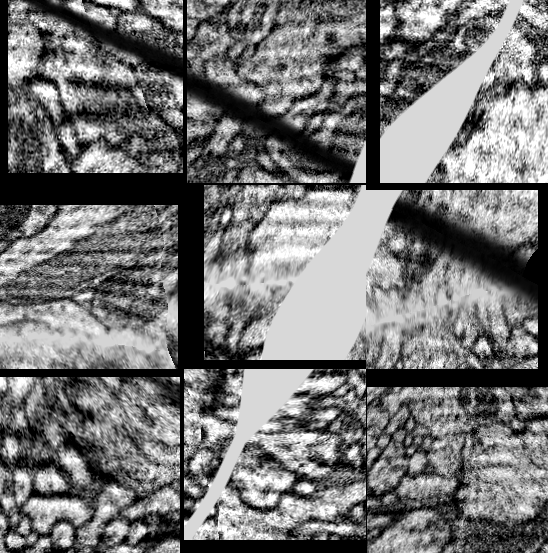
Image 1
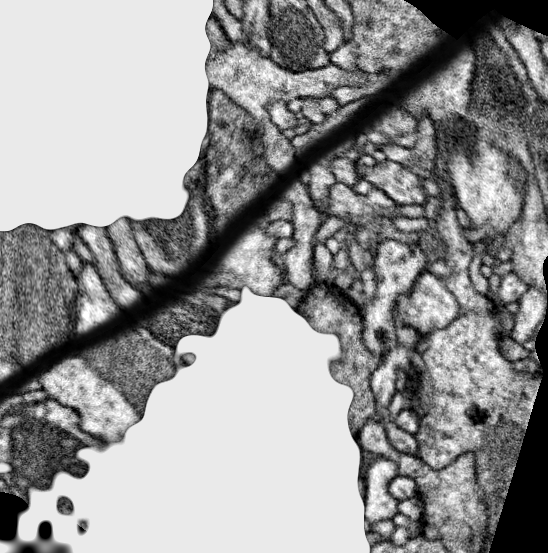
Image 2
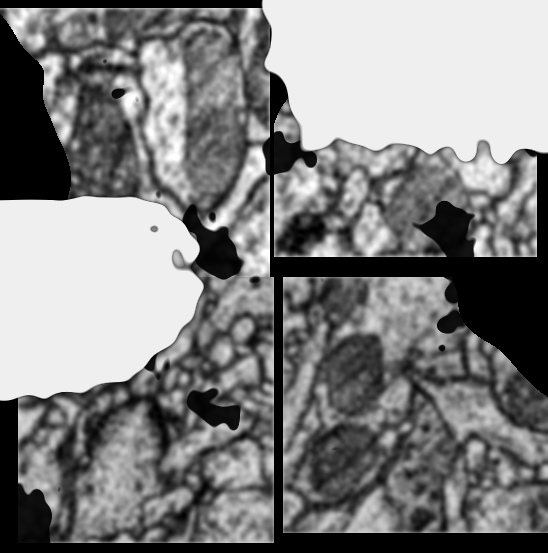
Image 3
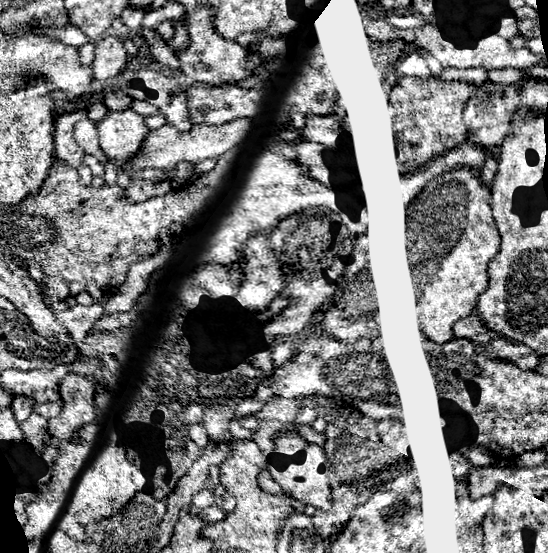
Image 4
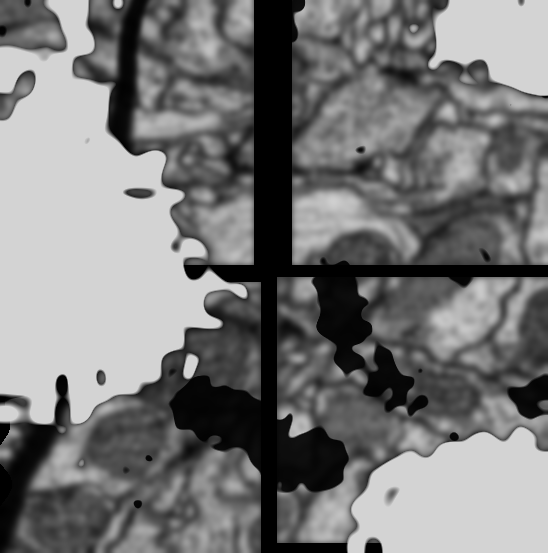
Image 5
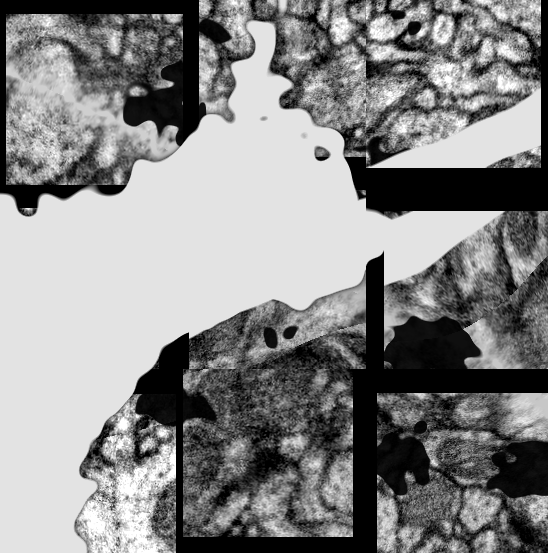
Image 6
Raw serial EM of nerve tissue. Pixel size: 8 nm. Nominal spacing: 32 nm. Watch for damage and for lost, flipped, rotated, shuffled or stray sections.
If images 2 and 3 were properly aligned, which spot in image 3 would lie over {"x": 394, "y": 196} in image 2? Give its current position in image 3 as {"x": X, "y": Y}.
{"x": 265, "y": 372}

